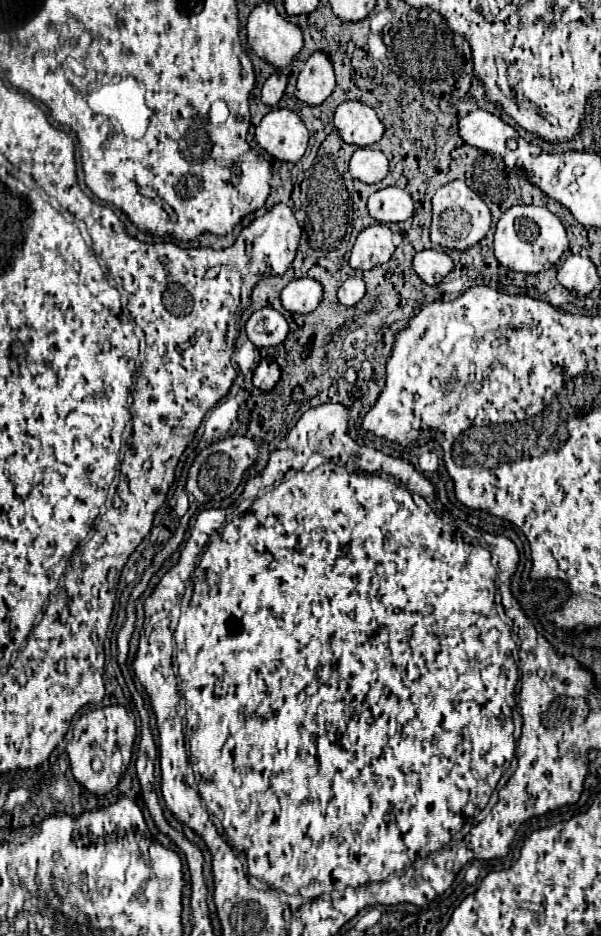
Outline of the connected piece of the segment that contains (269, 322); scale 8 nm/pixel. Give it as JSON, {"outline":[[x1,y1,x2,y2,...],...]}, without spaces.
{"outline":[[261,308,249,316,245,332,257,348,269,348,285,340,285,336,289,334,289,326,285,316,275,308]]}

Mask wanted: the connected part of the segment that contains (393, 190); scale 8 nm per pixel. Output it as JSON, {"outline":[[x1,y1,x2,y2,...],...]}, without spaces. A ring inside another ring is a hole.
{"outline":[[389,186,371,194,367,208,369,208,369,216,383,224,401,222,413,216,411,194,397,186]]}

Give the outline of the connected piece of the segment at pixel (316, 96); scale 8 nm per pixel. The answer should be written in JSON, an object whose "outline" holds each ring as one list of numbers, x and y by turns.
{"outline":[[313,52,305,62,295,86,295,98,309,106,325,102,335,88,335,74,329,58,323,52]]}

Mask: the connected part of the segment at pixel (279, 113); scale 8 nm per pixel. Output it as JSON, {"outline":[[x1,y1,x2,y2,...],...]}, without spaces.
{"outline":[[285,108,271,110,255,128,255,142,277,160,297,162,309,142,309,132,301,118]]}

